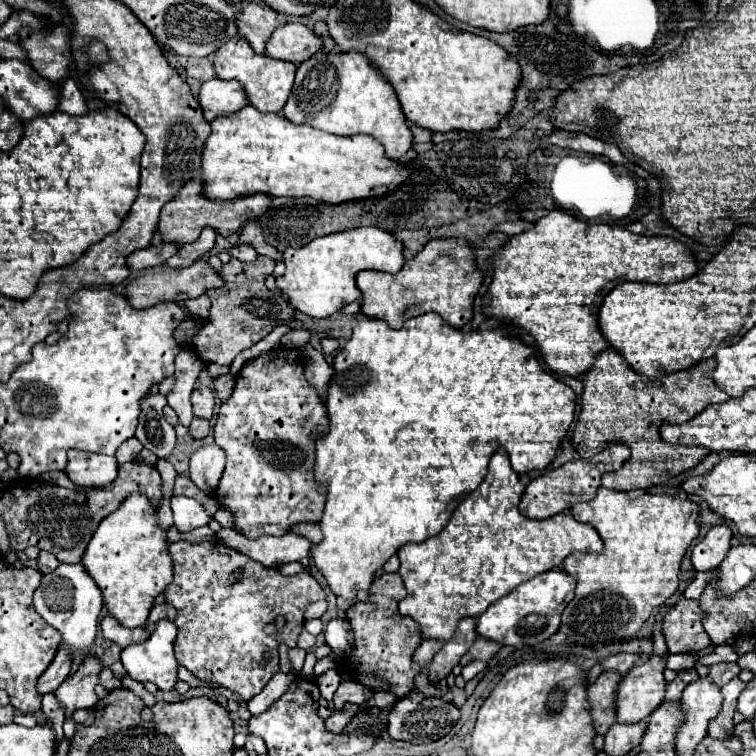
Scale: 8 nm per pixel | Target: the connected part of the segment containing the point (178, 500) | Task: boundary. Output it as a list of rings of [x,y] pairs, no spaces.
[[[172,497],[172,511],[174,511],[174,525],[180,533],[188,533],[196,527],[208,525],[210,515],[204,507],[190,497]]]

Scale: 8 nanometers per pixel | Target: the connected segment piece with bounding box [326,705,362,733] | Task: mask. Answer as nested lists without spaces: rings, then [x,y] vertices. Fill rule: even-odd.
[[[344,705],[342,711],[332,711],[330,717],[326,717],[326,729],[332,731],[332,733],[340,733],[346,727],[346,723],[350,721],[350,717],[354,713],[358,713],[358,709],[362,709],[362,707],[358,707],[358,705]]]

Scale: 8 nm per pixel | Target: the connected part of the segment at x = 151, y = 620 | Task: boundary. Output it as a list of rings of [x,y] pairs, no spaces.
[[[162,603],[162,605],[154,605],[154,609],[152,609],[150,615],[148,615],[148,621],[146,621],[144,629],[146,629],[146,631],[152,631],[154,625],[156,625],[156,621],[160,621],[160,619],[168,619],[168,621],[172,621],[174,617],[176,617],[176,609],[174,609],[172,605],[166,605],[166,603]]]

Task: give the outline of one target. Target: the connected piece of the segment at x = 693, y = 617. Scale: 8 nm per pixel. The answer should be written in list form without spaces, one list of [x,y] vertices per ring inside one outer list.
[[[680,599],[672,611],[666,615],[664,625],[662,625],[662,633],[668,645],[670,653],[696,653],[704,647],[710,645],[710,637],[706,635],[704,627],[702,627],[702,619],[706,617],[706,613],[700,609],[700,601],[698,599]]]

